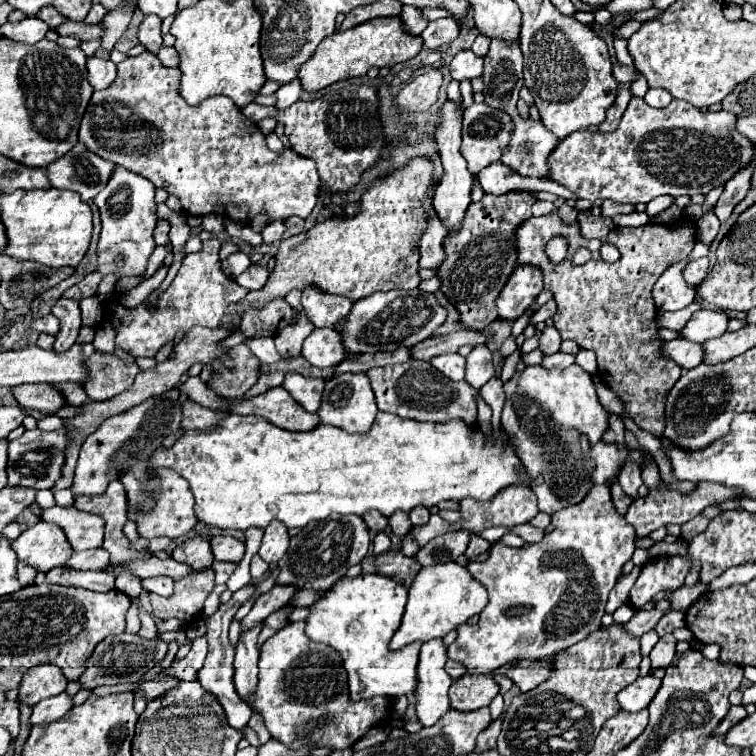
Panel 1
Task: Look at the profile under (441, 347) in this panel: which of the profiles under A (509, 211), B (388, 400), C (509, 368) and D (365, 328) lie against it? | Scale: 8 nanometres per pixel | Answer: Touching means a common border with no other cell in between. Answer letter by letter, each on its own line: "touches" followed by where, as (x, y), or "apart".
A: touches (474, 329)
B: touches (421, 360)
C: apart
D: touches (421, 341)

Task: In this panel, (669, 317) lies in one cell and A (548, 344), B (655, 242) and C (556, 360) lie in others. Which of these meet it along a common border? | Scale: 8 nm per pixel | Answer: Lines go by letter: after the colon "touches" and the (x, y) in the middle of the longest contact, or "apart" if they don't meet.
A: apart
B: touches (656, 320)
C: apart

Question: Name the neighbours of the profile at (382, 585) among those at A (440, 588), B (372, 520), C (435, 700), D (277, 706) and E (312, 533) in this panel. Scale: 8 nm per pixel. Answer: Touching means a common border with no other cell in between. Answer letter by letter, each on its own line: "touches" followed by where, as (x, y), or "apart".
A: touches (399, 627)
B: apart
C: touches (416, 667)
D: touches (343, 666)
E: touches (335, 583)

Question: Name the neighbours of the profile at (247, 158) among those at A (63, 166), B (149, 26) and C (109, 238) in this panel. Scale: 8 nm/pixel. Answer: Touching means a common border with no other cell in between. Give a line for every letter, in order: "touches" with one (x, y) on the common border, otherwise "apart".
A: touches (96, 154)
B: touches (150, 51)
C: touches (137, 174)

